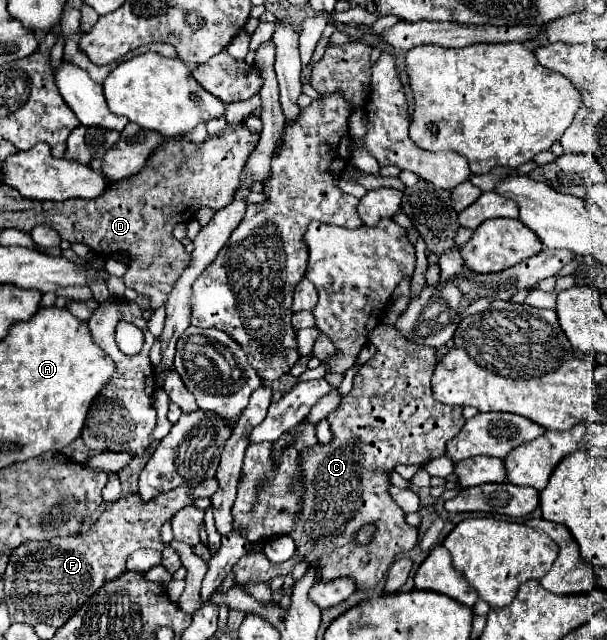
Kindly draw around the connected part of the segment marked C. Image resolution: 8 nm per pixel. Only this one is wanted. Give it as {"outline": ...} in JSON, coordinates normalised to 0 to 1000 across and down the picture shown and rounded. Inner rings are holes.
{"outline":[[[623,508],[606,523],[610,536],[623,542],[623,552],[593,573],[593,580],[583,589],[580,611],[563,623],[563,633],[550,645],[544,645],[540,661],[550,673],[550,689],[540,695],[517,695],[514,702],[504,702],[498,708],[498,736],[501,736],[501,792],[491,808],[491,858],[488,867],[465,880],[451,883],[442,877],[435,861],[412,861],[392,883],[386,883],[386,898],[392,914],[402,914],[409,908],[445,908],[458,898],[474,898],[481,886],[494,877],[527,877],[530,883],[530,908],[557,905],[557,902],[580,902],[586,908],[590,920],[610,920],[616,917],[639,886],[662,867],[672,864],[689,848],[689,827],[675,823],[666,814],[666,798],[646,783],[639,773],[639,736],[656,725],[685,727],[705,723],[718,714],[728,714],[735,705],[735,689],[745,686],[764,664],[761,636],[741,636],[712,620],[708,611],[708,589],[718,573],[718,545],[705,539],[682,539],[682,533],[662,533],[656,527],[656,514],[649,508]],[[616,817],[623,830],[616,833],[616,842],[610,852],[583,852],[580,839],[583,833],[603,820]]]}

